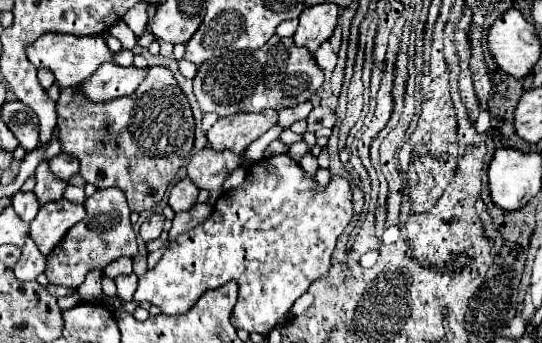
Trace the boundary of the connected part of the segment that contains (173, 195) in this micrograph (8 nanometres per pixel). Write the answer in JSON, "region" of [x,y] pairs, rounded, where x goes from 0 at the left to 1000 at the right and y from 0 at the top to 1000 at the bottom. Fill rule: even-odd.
{"region":[[[338,519],[338,525],[330,525],[330,531],[315,548],[315,560],[312,560],[312,601],[315,601],[323,618],[352,612],[356,595],[363,589],[363,566],[367,566],[367,548],[356,536],[356,525]]]}

